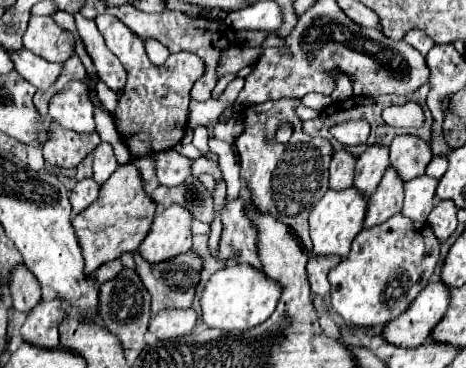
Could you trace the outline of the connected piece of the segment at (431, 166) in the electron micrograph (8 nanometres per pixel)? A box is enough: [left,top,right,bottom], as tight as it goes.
[426,157,448,179]

